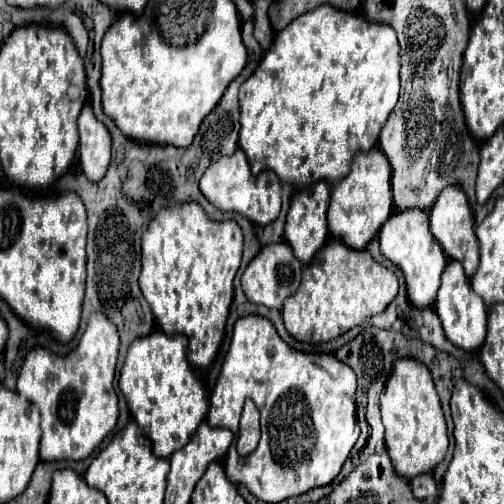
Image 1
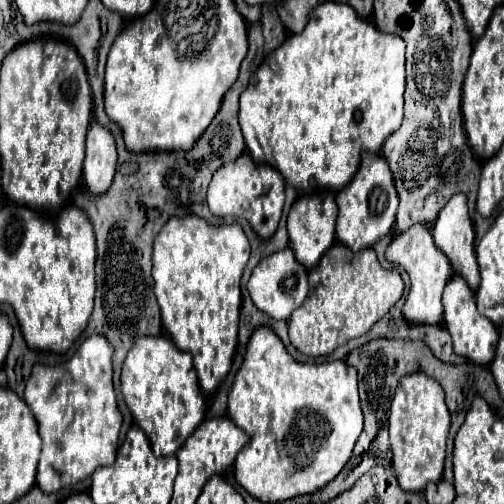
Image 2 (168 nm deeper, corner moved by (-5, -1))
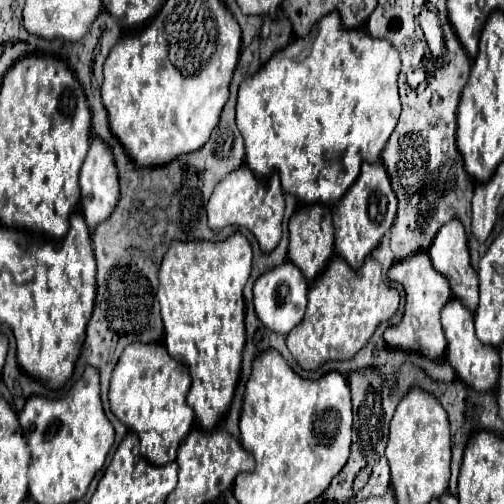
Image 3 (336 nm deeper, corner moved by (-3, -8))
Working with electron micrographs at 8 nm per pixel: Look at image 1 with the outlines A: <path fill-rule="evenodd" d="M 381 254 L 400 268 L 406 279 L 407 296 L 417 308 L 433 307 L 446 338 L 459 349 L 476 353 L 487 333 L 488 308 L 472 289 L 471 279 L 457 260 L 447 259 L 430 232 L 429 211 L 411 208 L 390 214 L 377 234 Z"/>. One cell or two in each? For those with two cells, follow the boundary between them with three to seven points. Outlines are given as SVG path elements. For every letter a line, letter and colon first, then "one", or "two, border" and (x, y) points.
A: two, border (449, 259), (440, 276), (440, 285), (432, 303), (433, 306)

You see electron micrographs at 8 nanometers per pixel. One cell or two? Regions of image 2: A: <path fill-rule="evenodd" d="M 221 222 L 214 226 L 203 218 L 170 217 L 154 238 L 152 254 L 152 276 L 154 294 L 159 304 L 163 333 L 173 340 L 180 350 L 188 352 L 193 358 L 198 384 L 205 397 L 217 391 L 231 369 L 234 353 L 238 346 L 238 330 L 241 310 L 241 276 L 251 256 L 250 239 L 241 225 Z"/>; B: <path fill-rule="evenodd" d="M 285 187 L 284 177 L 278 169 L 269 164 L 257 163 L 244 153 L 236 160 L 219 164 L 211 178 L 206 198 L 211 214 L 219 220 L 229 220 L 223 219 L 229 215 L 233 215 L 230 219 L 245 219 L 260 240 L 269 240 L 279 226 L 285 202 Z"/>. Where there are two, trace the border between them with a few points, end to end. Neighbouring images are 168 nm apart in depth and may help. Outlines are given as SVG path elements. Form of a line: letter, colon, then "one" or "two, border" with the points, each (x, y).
A: one
B: one

